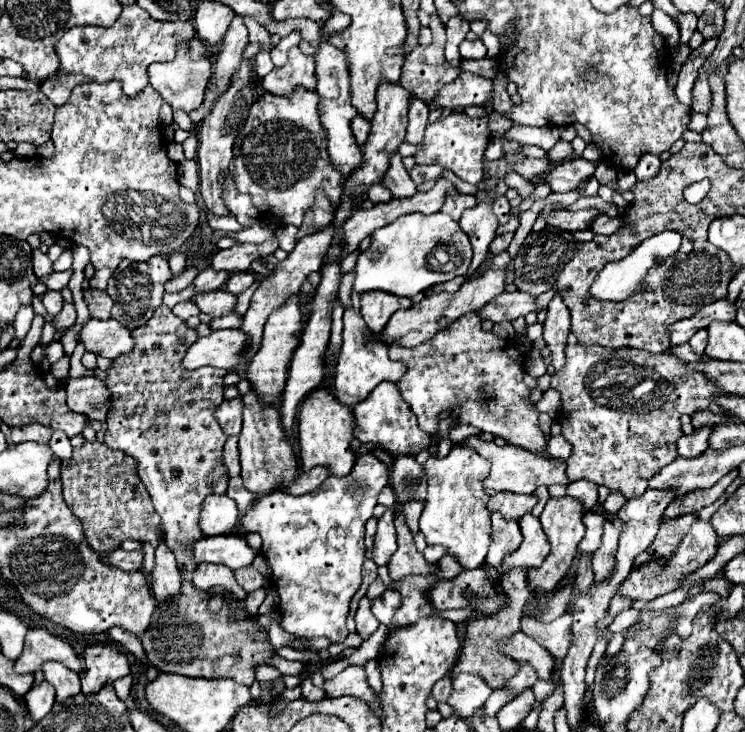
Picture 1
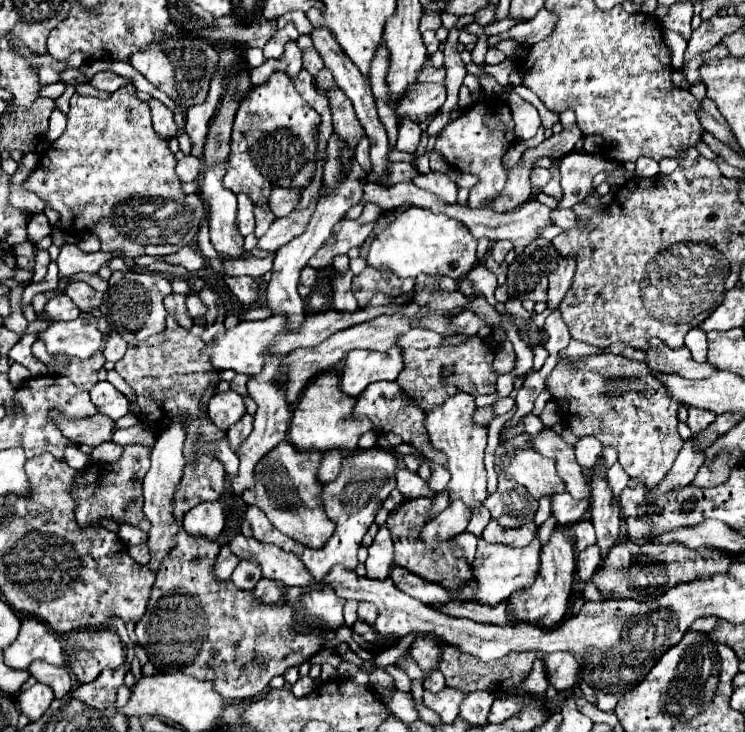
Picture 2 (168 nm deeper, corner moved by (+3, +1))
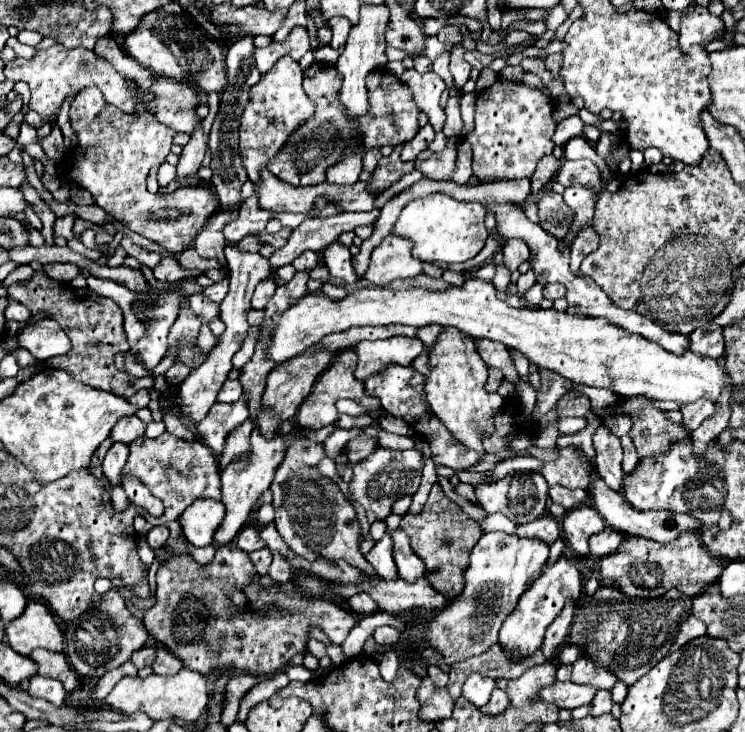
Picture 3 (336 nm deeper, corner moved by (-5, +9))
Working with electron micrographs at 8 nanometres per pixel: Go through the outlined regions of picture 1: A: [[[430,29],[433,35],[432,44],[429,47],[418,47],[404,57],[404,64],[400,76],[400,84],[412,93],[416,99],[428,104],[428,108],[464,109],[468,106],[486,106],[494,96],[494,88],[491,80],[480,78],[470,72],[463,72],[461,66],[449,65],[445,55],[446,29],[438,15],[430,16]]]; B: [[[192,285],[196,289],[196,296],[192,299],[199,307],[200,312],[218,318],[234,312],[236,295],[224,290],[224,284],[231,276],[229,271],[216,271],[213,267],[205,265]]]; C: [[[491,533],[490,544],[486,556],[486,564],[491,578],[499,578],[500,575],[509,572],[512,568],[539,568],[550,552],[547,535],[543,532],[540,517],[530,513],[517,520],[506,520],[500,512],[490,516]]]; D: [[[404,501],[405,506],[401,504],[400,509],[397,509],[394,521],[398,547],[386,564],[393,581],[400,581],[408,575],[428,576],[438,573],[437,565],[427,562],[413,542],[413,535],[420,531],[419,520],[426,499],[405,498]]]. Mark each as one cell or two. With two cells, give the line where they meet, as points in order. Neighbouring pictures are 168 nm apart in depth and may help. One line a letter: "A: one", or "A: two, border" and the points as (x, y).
A: two, border (461, 70), (434, 96), (428, 105)
B: two, border (223, 289), (219, 288), (196, 293)
C: two, border (518, 521), (522, 540), (501, 561), (497, 572), (499, 575)
D: two, border (400, 509), (408, 528), (414, 534)

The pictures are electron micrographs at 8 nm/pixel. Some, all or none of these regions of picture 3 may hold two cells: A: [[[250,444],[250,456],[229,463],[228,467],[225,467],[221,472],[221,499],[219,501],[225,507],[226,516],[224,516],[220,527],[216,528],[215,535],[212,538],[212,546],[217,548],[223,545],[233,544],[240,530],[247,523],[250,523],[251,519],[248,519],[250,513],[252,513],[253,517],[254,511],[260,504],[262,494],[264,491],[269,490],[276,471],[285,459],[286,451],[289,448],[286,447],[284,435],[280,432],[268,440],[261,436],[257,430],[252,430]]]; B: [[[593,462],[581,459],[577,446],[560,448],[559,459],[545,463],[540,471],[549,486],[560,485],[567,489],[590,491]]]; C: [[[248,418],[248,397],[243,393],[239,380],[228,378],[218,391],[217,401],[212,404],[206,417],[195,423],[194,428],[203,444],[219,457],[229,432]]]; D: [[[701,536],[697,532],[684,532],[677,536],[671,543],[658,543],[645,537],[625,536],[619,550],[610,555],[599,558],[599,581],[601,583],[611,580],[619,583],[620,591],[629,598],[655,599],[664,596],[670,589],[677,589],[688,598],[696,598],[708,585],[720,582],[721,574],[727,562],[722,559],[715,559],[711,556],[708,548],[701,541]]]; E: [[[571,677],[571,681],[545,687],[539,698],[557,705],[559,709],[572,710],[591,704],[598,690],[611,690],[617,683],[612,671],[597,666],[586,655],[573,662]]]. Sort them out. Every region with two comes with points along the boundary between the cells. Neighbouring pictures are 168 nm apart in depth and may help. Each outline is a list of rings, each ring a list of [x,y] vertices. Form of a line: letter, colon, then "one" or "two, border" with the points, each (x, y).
A: one
B: one
C: two, border (242, 391), (239, 397), (232, 402), (217, 401)
D: one
E: two, border (570, 681), (591, 684), (598, 689)

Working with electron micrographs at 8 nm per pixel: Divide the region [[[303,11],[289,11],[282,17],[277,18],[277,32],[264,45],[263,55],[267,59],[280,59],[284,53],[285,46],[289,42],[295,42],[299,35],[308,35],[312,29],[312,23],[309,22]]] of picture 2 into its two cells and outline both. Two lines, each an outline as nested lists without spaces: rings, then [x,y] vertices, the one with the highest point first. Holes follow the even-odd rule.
[[[289,11],[288,13],[284,13],[282,17],[277,18],[277,30],[284,29],[287,23],[293,22],[295,24],[296,30],[299,31],[300,35],[308,35],[312,29],[312,23],[309,22],[306,14],[303,11]]]
[[[293,22],[287,23],[284,29],[277,30],[275,35],[264,45],[263,55],[267,59],[280,59],[284,53],[285,46],[289,42],[295,42],[299,38],[299,31],[296,30]]]

